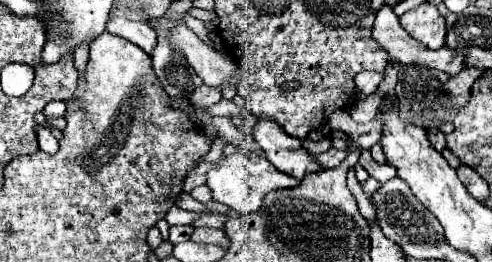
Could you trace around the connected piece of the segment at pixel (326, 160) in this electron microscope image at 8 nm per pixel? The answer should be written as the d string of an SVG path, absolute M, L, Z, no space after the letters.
M348 146L348 150L346 150L346 152L340 152L340 150L330 148L328 152L316 154L316 156L314 156L314 160L316 160L322 168L334 168L336 164L340 164L340 162L348 156L348 152L350 152L350 150L352 150L352 146Z

